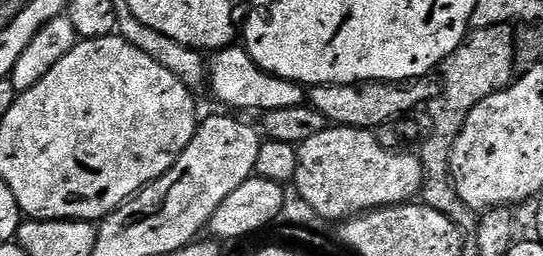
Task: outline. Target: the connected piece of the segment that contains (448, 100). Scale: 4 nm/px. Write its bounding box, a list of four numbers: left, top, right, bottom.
[419,25,517,238]

